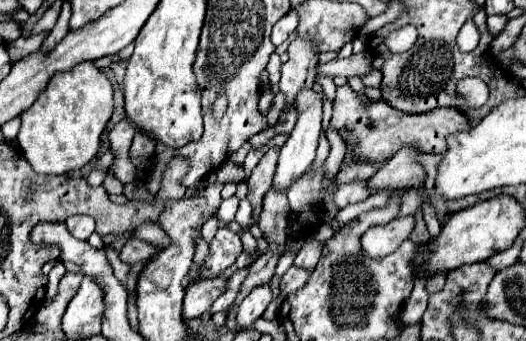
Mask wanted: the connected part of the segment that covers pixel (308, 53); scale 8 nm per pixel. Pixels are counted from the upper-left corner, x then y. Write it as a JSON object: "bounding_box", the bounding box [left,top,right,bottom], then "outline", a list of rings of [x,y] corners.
{"bounding_box":[280,38,318,108],"outline":[[[296,38],[288,46],[290,60],[282,64],[282,78],[280,78],[280,90],[288,96],[288,108],[294,106],[296,94],[314,84],[316,78],[316,64],[318,54],[316,46],[304,38]]]}

